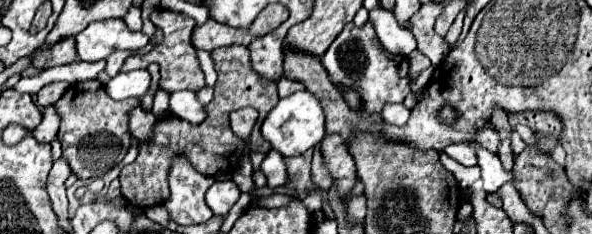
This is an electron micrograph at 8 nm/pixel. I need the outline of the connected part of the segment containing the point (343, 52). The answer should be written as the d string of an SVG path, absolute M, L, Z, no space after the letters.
M347 23L345 29L337 35L337 39L331 43L331 47L325 51L321 61L331 81L335 85L341 83L341 85L357 87L365 99L365 109L373 113L379 113L387 101L401 103L409 91L415 93L419 87L423 87L433 73L433 67L431 67L423 71L417 79L409 79L409 59L403 55L393 55L385 51L377 43L377 35L371 23L367 23L365 27L355 27L353 23Z

